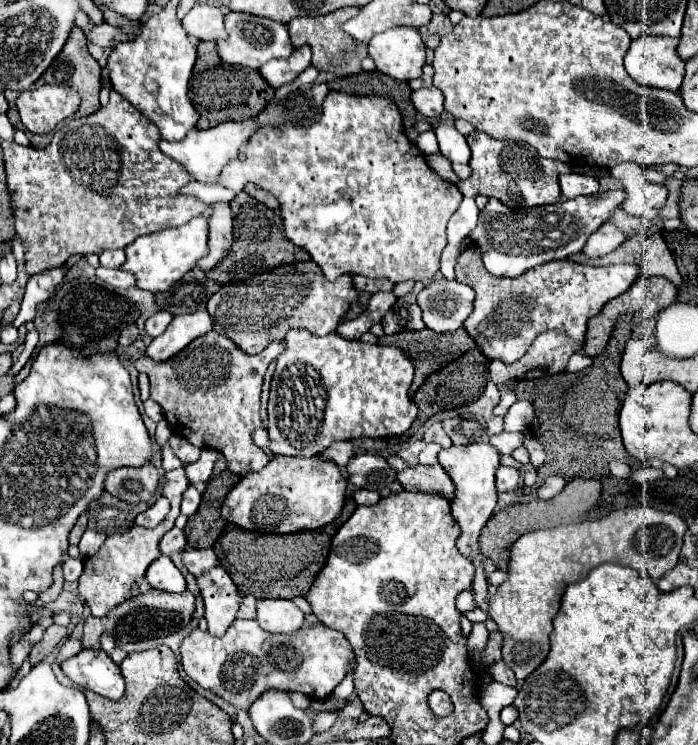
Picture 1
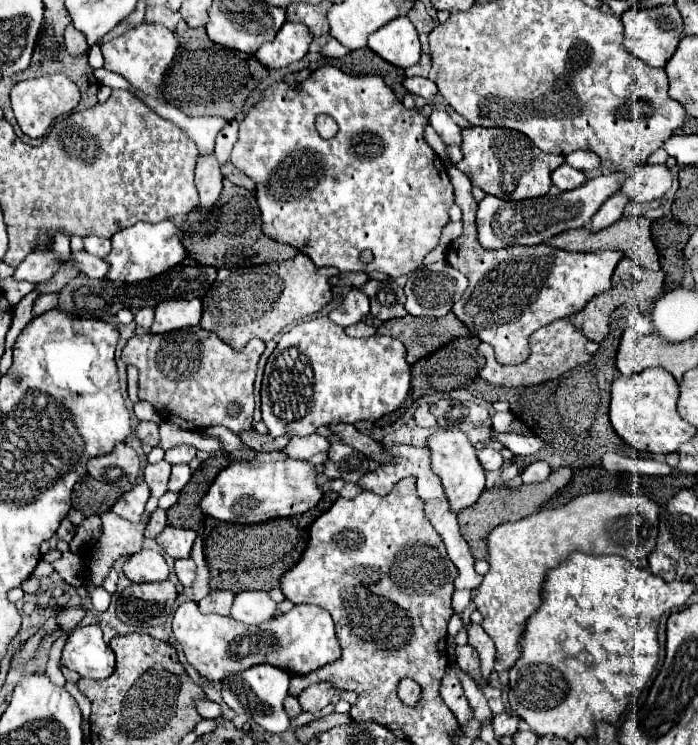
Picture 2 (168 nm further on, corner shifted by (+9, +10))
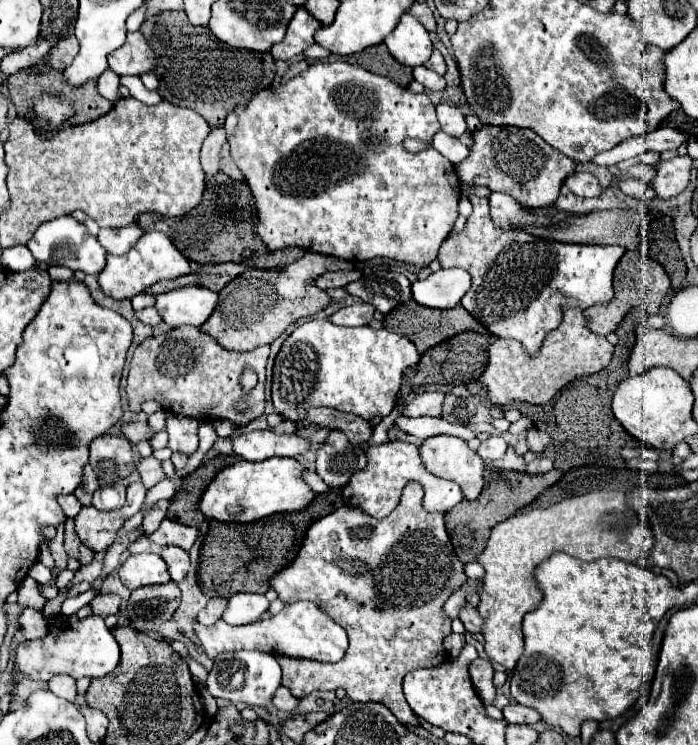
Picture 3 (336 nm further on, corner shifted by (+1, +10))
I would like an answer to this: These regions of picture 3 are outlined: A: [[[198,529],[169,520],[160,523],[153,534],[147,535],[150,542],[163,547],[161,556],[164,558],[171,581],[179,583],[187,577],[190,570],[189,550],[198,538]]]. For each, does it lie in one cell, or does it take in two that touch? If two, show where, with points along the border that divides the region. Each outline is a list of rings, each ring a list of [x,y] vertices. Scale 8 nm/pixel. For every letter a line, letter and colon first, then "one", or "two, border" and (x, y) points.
A: two, border (163, 547), (166, 545), (176, 545), (187, 552)

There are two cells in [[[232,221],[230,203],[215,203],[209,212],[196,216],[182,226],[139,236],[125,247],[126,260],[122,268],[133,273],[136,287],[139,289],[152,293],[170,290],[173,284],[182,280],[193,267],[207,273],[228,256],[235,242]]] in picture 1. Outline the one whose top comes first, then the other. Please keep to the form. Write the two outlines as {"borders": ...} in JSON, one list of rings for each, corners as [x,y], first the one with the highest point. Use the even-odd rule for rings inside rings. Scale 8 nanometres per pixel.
{"borders":[[[[218,202],[210,207],[209,241],[207,256],[197,261],[196,268],[209,272],[228,256],[233,247],[233,217],[230,203]]],[[[206,212],[191,221],[173,228],[139,236],[125,247],[126,260],[123,270],[132,272],[136,277],[136,287],[149,292],[165,292],[173,284],[184,278],[187,272],[196,267],[197,261],[207,256],[209,241],[210,213]]]]}

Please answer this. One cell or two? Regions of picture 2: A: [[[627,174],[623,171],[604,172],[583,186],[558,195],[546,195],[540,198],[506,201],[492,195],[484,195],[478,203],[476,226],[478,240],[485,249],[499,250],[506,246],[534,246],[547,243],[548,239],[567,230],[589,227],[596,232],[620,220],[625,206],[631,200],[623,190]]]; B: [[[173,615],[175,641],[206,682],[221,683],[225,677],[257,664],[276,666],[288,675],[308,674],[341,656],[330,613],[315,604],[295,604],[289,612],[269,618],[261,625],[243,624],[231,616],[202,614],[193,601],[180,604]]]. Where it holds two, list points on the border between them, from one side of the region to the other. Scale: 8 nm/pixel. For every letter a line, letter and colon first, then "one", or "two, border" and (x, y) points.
A: two, border (621, 189), (618, 189), (599, 207), (591, 217), (588, 225)
B: one

